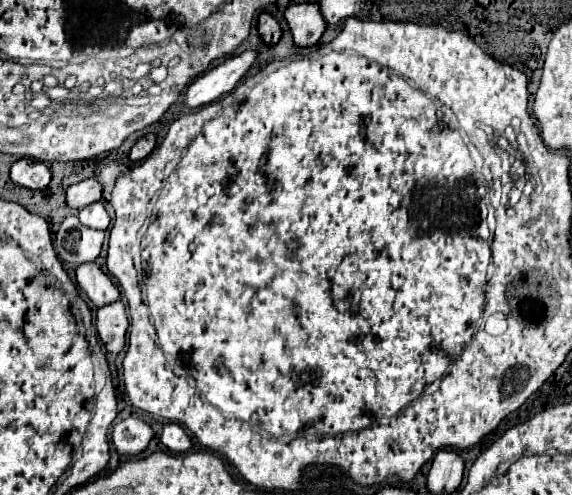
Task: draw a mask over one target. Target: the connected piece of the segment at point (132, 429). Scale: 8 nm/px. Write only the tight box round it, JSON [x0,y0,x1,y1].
[112,418,154,456]

